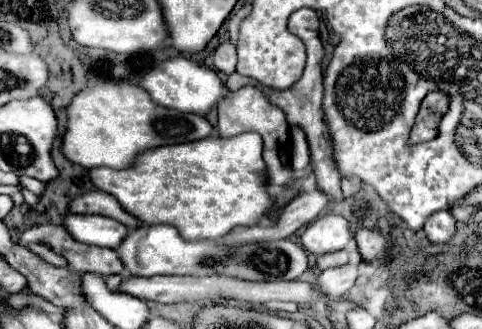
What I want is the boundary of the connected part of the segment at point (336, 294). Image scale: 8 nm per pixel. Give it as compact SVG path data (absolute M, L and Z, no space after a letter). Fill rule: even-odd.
M347 264L341 268L323 270L315 280L315 288L327 298L341 298L349 292L355 280L357 280L357 266Z

